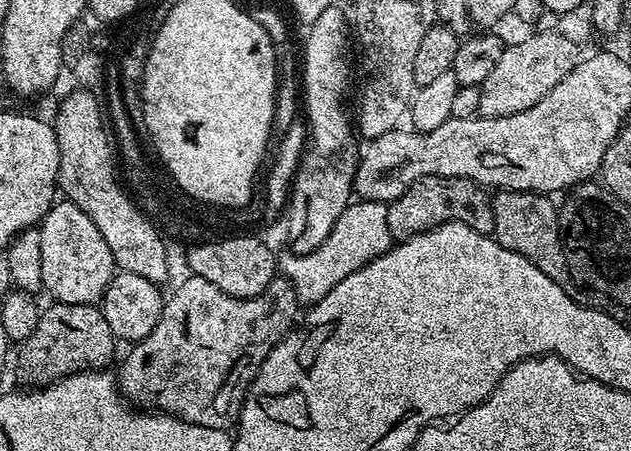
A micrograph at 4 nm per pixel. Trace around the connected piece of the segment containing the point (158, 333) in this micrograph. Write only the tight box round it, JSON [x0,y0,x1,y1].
[115,276,299,431]

